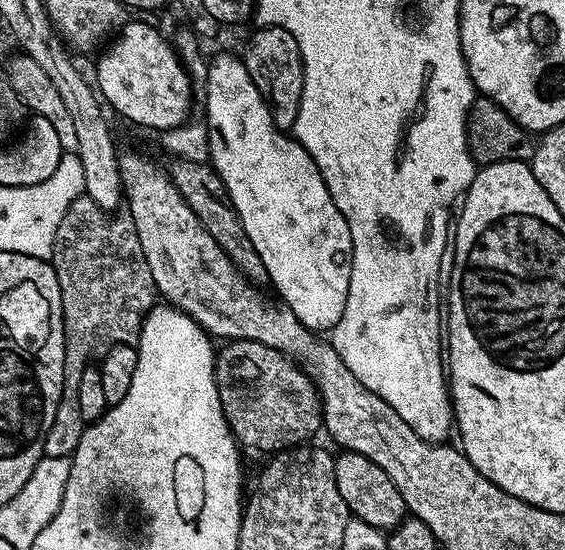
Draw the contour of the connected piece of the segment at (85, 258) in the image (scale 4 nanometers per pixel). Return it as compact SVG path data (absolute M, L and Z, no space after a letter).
M84 196L74 200L71 208L67 208L55 232L51 265L59 280L63 304L65 383L59 400L59 408L55 408L55 420L51 420L51 432L47 432L45 437L44 457L70 459L85 431L79 412L79 376L92 359L89 357L92 354L104 355L105 351L113 346L128 346L136 343L137 337L141 334L141 326L145 323L145 315L153 309L158 292L151 272L147 268L147 260L143 256L143 248L139 244L139 236L135 232L133 219L125 212L114 216L110 211L99 208L99 204L95 204Z

